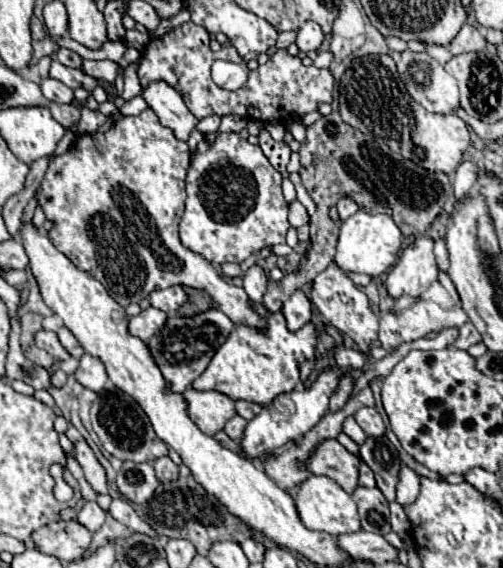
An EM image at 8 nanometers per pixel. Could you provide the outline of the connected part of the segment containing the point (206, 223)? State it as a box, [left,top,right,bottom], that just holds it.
[179,132,287,264]

